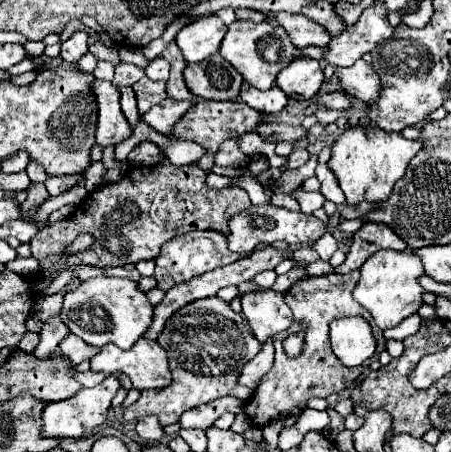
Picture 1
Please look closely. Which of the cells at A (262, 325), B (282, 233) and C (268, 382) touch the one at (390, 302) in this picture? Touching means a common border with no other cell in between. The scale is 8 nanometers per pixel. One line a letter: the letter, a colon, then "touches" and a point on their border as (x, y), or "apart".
A: apart
B: apart
C: touches (361, 305)

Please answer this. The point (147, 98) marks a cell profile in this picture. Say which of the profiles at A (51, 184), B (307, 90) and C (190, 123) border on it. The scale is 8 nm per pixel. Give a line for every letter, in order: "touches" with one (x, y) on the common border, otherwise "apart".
A: apart
B: apart
C: apart

